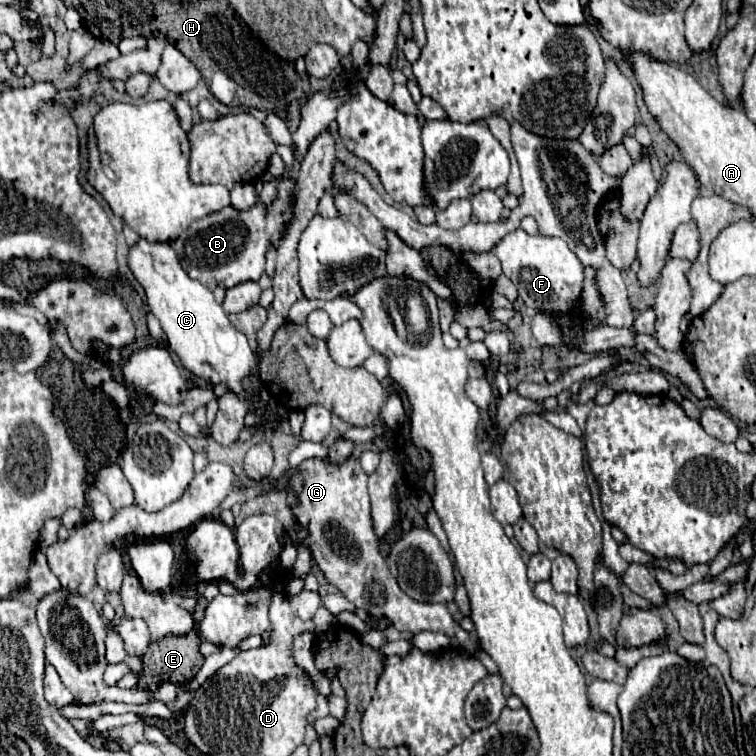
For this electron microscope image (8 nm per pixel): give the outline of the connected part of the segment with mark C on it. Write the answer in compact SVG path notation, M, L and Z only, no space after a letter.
M141 238L129 248L127 262L137 282L145 288L149 310L161 320L169 348L177 352L181 364L195 376L201 376L213 384L225 382L231 392L239 394L243 376L247 376L257 362L255 352L249 348L247 338L231 326L213 292L199 280L189 278L175 250L167 242L149 244Z

